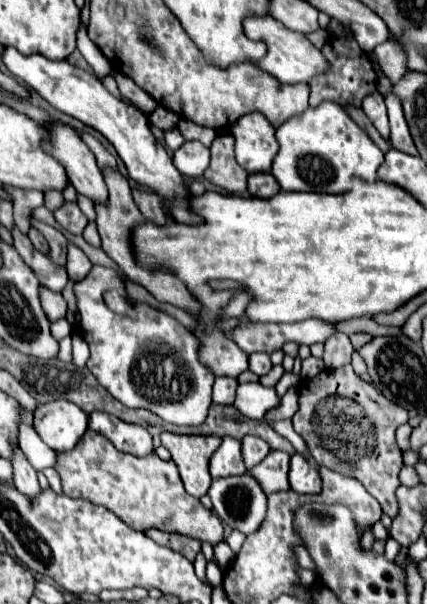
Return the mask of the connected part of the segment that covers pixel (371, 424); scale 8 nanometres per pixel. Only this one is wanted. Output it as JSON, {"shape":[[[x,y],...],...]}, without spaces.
{"shape":[[[347,364],[337,370],[323,370],[315,378],[299,384],[299,410],[293,416],[293,426],[319,466],[357,478],[365,490],[377,498],[383,512],[395,518],[399,512],[395,490],[399,488],[399,470],[403,468],[395,430],[405,424],[407,418],[405,408],[381,398],[381,394],[373,390],[373,384],[363,382],[351,364]]]}

